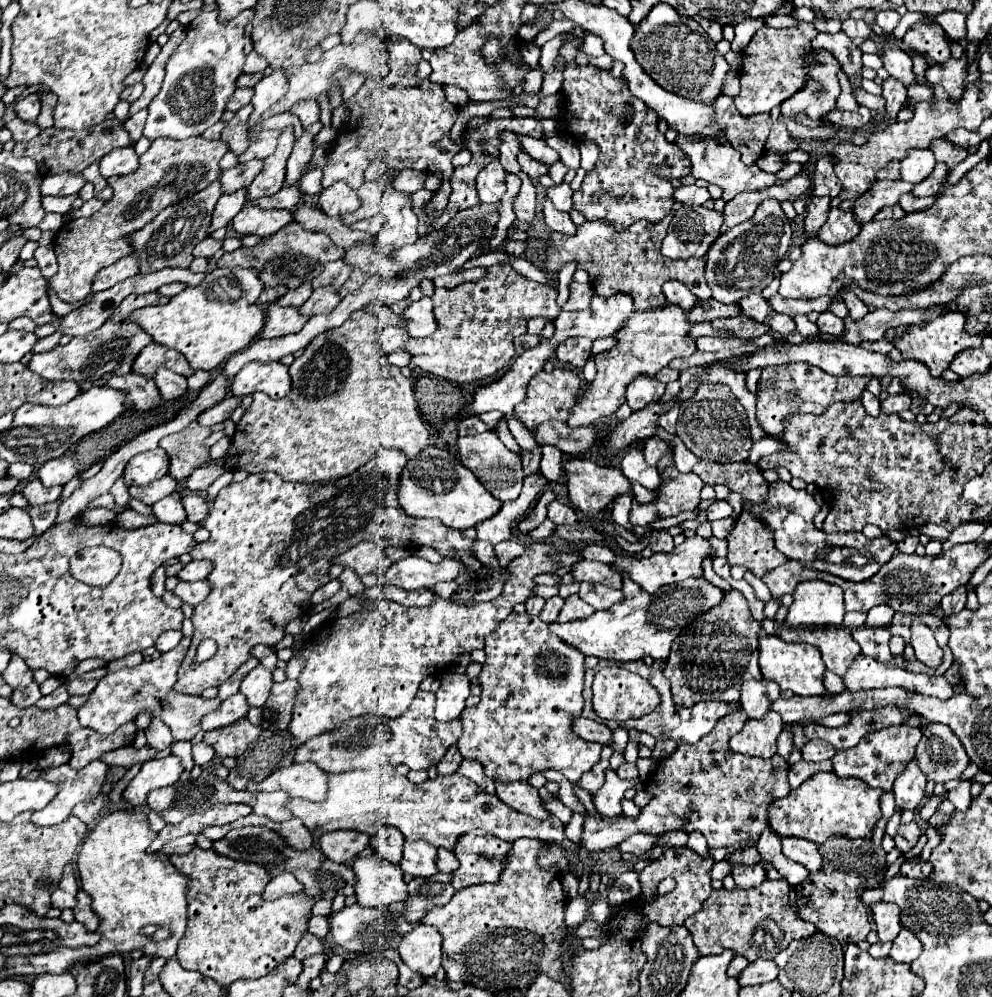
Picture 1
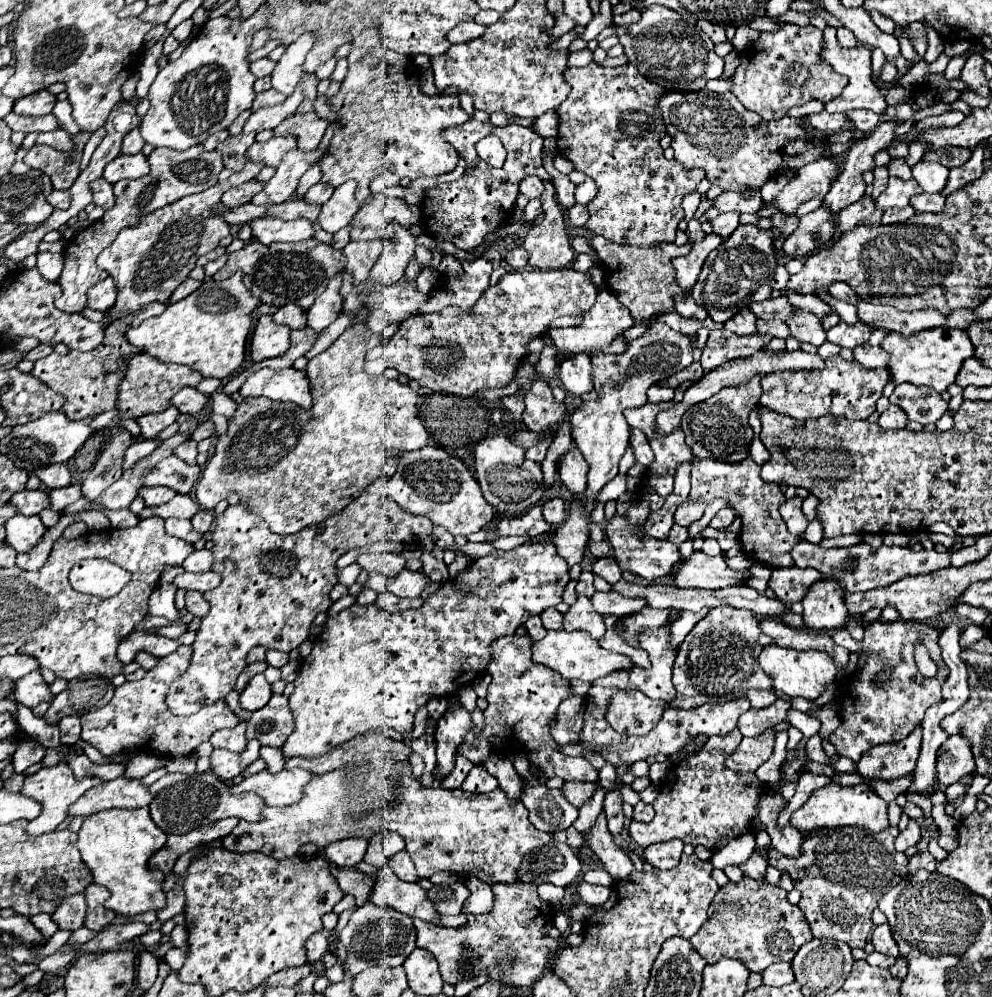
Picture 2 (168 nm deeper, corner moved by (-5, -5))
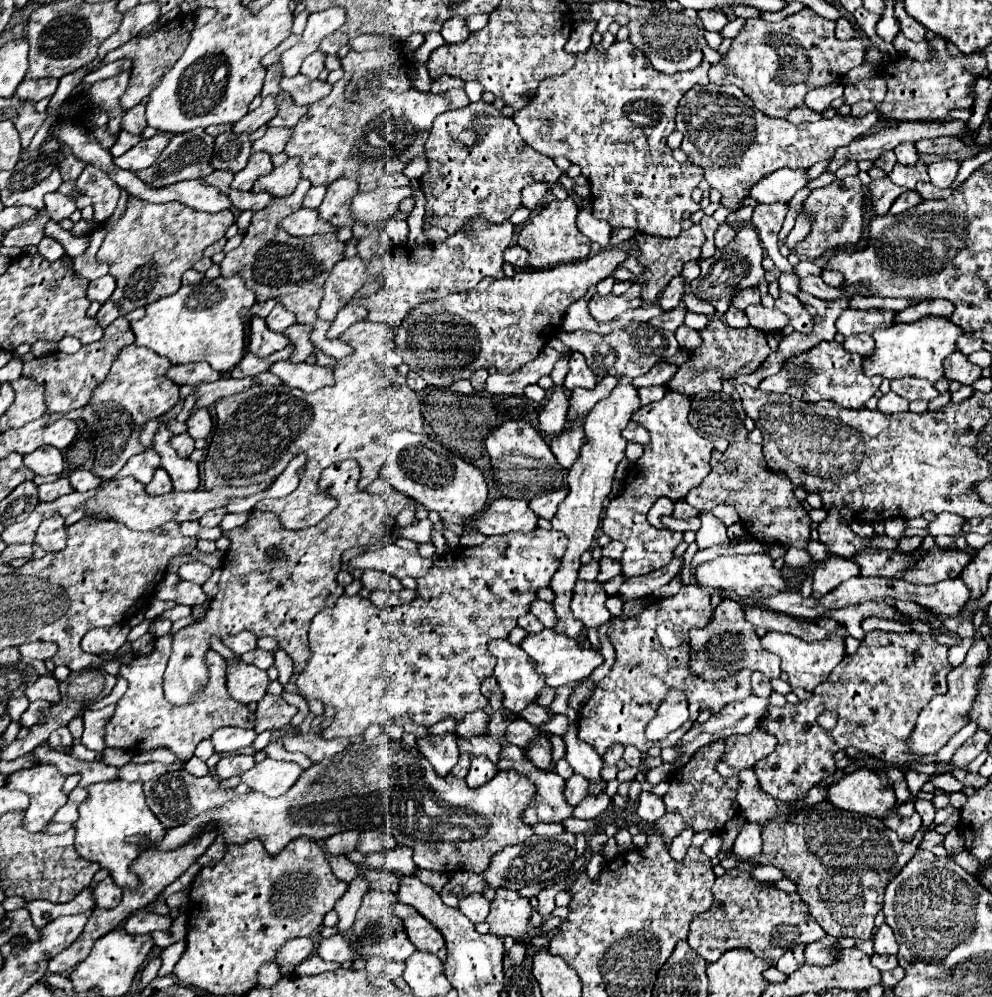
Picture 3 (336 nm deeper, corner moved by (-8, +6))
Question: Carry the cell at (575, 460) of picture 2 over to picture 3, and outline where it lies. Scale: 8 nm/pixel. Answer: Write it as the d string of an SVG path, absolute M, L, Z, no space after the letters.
M572 424L572 426L564 428L558 436L554 436L550 440L550 448L552 448L556 460L564 468L572 468L572 464L576 462L576 456L580 452L580 446L584 444L584 440L586 440L584 428L580 424Z

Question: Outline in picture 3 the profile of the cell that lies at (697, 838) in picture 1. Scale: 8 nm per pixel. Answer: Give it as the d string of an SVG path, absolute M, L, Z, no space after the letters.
M714 834L714 836L710 836L710 838L704 842L702 852L704 852L708 858L716 858L718 852L720 852L720 846L722 846L722 840L720 840L718 834Z

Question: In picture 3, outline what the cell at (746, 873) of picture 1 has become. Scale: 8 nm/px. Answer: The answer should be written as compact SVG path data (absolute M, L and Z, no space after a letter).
M746 822L744 828L740 830L732 852L742 856L742 858L752 858L758 856L762 848L762 840L760 840L760 824L756 822Z

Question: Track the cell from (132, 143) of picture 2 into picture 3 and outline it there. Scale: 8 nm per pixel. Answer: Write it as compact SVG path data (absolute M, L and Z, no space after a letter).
M120 132L120 136L118 136L118 142L112 146L112 150L110 150L110 154L114 156L114 158L118 158L118 156L122 156L124 152L128 152L136 142L140 142L140 136L134 136L134 134L130 134L130 132Z

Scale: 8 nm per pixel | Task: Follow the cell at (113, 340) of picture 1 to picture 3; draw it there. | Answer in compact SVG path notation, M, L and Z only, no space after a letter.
M138 308L126 316L116 318L106 330L104 336L98 342L92 342L88 346L82 346L76 354L62 354L62 352L52 352L48 356L42 358L34 358L30 362L24 364L22 368L22 376L28 376L32 380L36 380L40 386L44 386L44 394L46 394L46 414L56 414L62 416L70 410L82 408L88 400L92 390L104 382L104 376L108 376L108 370L112 366L112 362L118 358L120 350L124 346L134 344L134 334L130 330L130 322L132 320L140 320L144 316L144 308Z

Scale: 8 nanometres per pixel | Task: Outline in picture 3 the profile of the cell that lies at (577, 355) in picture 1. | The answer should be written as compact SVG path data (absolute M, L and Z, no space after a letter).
M574 352L570 356L570 372L566 376L566 382L564 386L568 390L574 390L574 388L594 388L596 386L596 376L592 374L592 370L586 366L586 360L580 352Z

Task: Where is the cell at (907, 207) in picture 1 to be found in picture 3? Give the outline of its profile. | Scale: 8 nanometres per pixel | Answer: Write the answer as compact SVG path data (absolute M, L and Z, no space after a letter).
M920 182L916 184L916 192L924 198L924 200L936 200L936 198L948 198L952 194L952 190L940 190L936 188L934 184L928 184L928 182Z

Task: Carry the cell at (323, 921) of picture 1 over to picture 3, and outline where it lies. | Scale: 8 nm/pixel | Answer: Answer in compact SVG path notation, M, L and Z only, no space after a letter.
M312 938L290 940L288 944L284 944L284 948L280 948L276 952L276 964L278 966L284 966L284 964L296 966L296 964L300 964L302 960L306 960L312 954L312 948L314 948Z

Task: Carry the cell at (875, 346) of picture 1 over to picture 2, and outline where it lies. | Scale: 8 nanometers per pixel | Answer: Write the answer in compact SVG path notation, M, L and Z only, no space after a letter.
M859 345L853 349L853 355L857 359L857 363L861 363L867 369L879 369L879 367L887 367L891 355L887 351L883 351L883 347L871 347L871 345Z

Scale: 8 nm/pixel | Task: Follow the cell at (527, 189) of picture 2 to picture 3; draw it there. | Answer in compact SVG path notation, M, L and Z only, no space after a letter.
M528 184L524 190L522 190L522 206L528 208L528 210L534 210L538 206L538 202L544 198L548 186L546 184Z

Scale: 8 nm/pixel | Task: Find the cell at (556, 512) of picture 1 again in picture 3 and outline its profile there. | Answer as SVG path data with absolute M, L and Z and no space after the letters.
M560 488L560 490L554 490L554 492L550 492L550 494L544 494L544 496L538 496L538 498L534 498L528 506L532 508L532 512L536 512L540 518L552 518L554 514L556 514L556 508L558 508L558 504L564 500L564 496L566 496L566 488Z

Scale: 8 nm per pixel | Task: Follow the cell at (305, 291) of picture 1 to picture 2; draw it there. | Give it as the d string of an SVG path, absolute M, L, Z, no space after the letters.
M289 303L289 305L283 305L277 313L273 313L273 319L277 323L289 325L291 329L301 329L307 325L307 311L295 303Z

